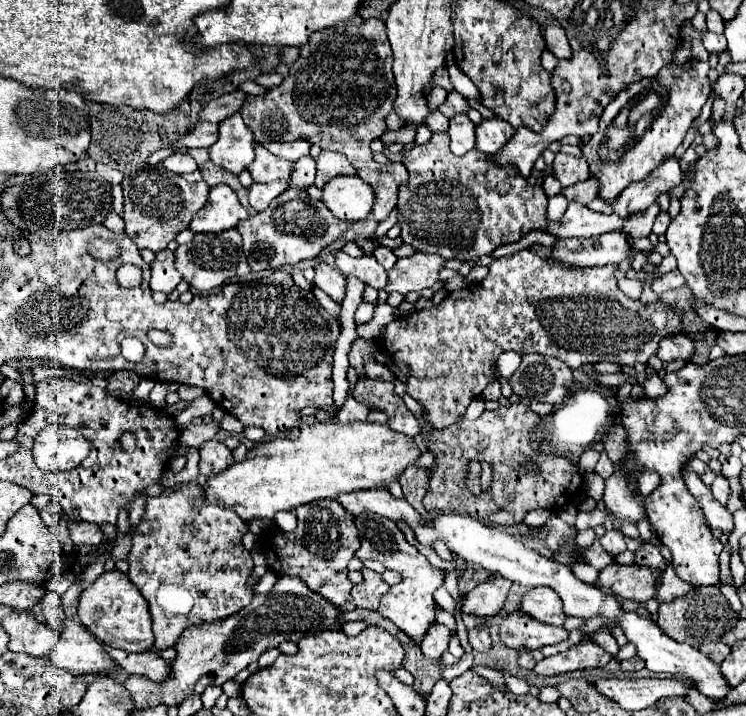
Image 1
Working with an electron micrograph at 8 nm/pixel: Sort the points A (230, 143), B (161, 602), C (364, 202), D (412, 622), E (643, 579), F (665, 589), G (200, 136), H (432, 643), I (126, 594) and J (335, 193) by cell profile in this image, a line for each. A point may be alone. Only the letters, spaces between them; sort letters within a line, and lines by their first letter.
A
B
C J
D
E
F
G
H
I

